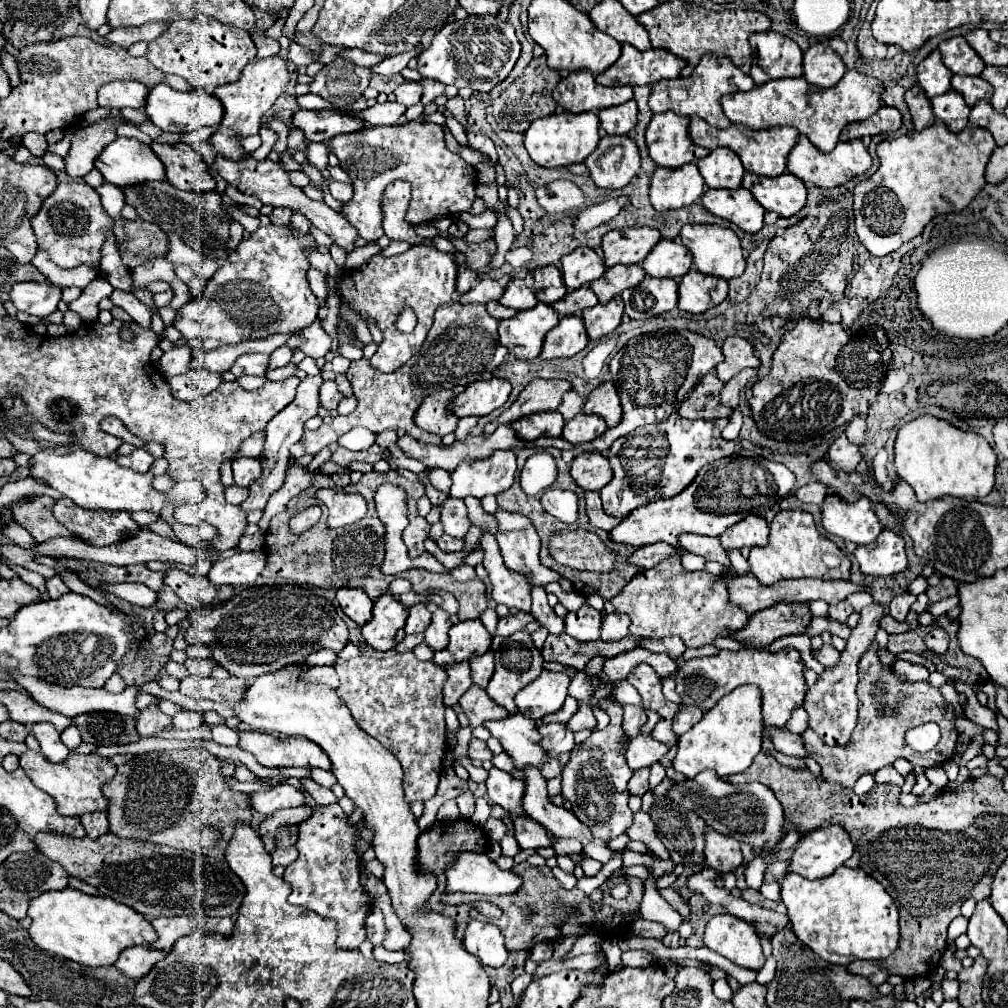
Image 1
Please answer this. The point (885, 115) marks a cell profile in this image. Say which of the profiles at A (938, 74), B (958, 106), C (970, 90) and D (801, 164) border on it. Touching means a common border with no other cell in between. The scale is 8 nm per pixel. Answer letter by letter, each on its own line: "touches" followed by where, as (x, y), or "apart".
A: apart
B: apart
C: apart
D: touches (850, 140)

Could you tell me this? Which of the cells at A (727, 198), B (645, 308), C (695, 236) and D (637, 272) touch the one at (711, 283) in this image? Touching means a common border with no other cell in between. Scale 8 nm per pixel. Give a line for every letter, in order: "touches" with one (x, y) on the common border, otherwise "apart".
A: apart
B: touches (677, 293)
C: touches (709, 274)
D: apart

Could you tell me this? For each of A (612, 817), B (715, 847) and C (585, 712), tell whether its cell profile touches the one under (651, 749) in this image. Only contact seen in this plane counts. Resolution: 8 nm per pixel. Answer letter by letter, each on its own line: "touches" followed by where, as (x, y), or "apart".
A: touches (625, 757)
B: apart
C: apart

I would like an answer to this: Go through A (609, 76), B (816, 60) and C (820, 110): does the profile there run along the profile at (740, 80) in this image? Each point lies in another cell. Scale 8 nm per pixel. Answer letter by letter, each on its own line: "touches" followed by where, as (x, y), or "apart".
A: touches (666, 78)
B: apart
C: touches (729, 93)

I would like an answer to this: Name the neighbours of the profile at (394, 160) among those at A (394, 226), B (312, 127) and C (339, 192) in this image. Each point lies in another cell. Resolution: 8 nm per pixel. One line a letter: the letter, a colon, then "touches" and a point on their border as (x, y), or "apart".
A: touches (404, 210)
B: touches (345, 133)
C: touches (352, 192)

